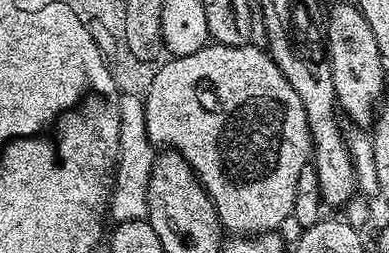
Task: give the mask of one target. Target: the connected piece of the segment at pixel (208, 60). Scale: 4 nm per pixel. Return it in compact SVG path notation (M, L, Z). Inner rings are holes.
M207 43L191 55L169 59L162 69L154 72L148 85L143 98L150 143L183 155L197 180L209 192L222 226L233 235L277 231L283 219L293 215L295 183L299 171L310 164L313 134L309 132L307 115L295 87L287 83L268 52L252 44Z

